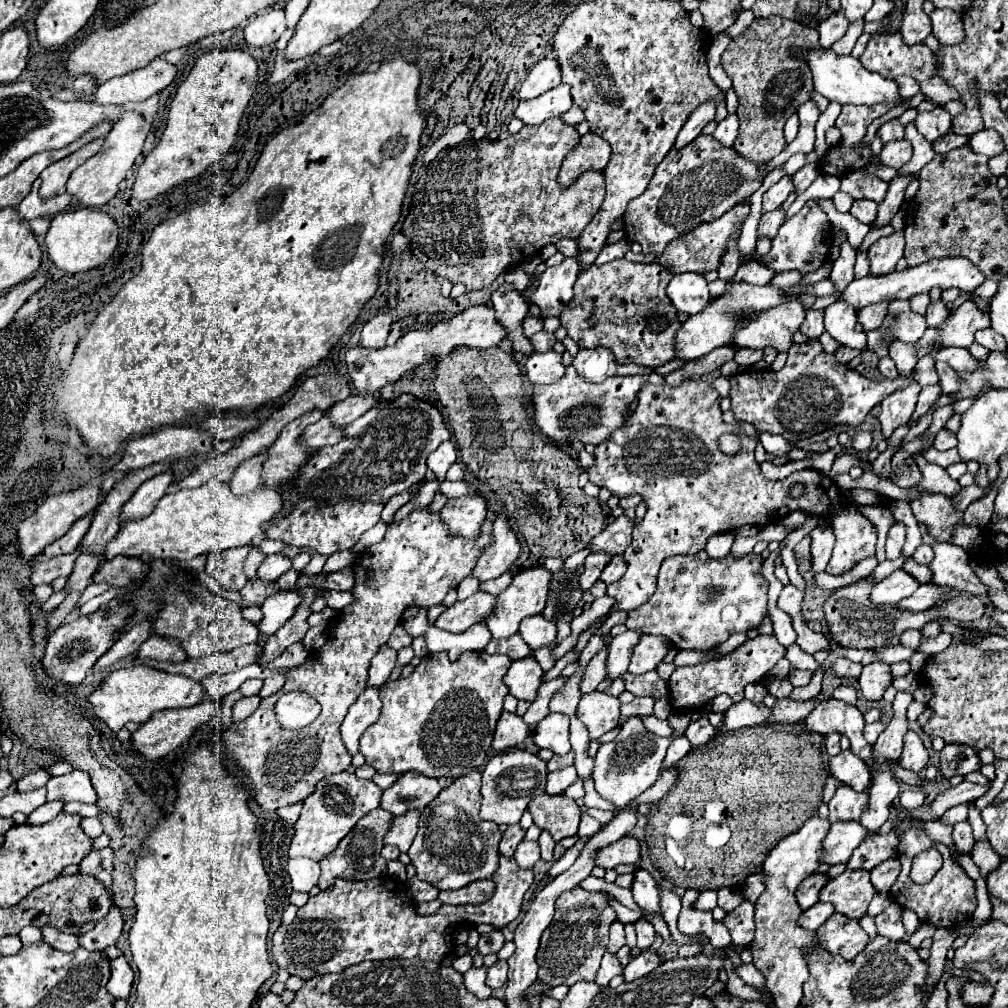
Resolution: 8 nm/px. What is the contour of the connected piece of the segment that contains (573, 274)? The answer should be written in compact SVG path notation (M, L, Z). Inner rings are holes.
M564 258L562 264L546 268L546 272L540 278L540 284L536 288L536 294L532 294L532 304L536 304L542 310L542 316L560 316L562 310L572 300L572 286L578 278L580 266L576 258Z

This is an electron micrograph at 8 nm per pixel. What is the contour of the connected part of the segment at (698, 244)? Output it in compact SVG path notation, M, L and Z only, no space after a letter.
M750 202L738 204L736 208L728 210L724 216L720 216L720 220L712 220L708 224L700 224L700 228L688 232L688 236L680 236L680 240L672 240L672 244L668 244L668 248L656 258L664 268L674 268L670 272L710 272L716 270L720 264L720 258L724 254L726 248L726 240L730 238L730 234L734 234L746 220L750 212Z

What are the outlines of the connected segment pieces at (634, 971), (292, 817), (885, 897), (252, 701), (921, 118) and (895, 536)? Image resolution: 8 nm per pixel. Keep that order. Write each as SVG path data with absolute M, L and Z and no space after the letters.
M644 950L640 956L630 958L628 966L624 968L624 980L630 982L630 980L636 980L636 978L642 978L642 976L650 974L656 966L660 966L660 962L664 962L664 958L658 952Z
M294 804L294 806L286 806L286 808L280 808L278 814L280 818L284 818L288 824L294 824L300 816L300 810L302 810L302 804Z
M876 892L876 896L874 896L874 898L872 898L872 902L868 904L868 914L870 914L870 916L878 916L878 914L880 914L880 912L884 912L890 904L892 904L890 894Z
M242 696L234 706L232 706L232 718L234 722L246 720L260 704L260 696Z
M938 106L932 112L920 112L918 118L914 120L914 126L918 128L918 132L928 142L936 142L938 138L942 138L942 136L948 134L950 120L952 120L952 116L942 106Z
M896 522L890 532L888 532L888 540L886 540L886 558L888 560L896 560L900 556L900 550L904 546L906 534L904 534L904 524Z

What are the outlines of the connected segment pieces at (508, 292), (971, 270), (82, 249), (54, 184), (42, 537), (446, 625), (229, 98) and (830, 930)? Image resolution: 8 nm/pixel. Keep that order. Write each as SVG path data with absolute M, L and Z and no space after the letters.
M502 284L492 292L492 304L496 320L502 324L502 328L506 330L506 340L510 340L512 344L512 354L532 356L534 348L522 332L522 322L528 314L528 304L524 302L524 298L510 284Z
M942 258L942 260L928 260L926 264L920 264L916 268L906 268L904 272L890 272L888 276L866 276L860 280L854 280L848 284L848 288L842 294L842 300L852 304L854 308L864 308L868 304L876 302L892 302L892 300L904 300L920 292L928 292L932 286L940 288L958 288L962 292L974 292L984 282L984 274L966 258Z
M78 208L56 214L52 218L50 230L44 240L44 250L60 270L76 274L102 266L112 256L116 240L118 240L118 226L106 212L98 208Z
M104 138L92 140L92 144L86 144L84 148L76 150L72 156L62 158L60 162L50 164L42 174L42 186L40 186L40 196L42 198L52 198L62 192L66 192L66 182L70 178L70 172L74 172L80 164L84 164L90 156L94 156L104 144Z
M96 484L96 486L84 486L84 488L72 490L72 492L60 492L60 494L50 496L36 510L34 516L30 516L28 520L24 520L18 526L18 540L20 540L20 556L22 556L22 560L30 560L30 558L38 556L48 544L52 544L54 540L62 538L76 520L84 518L86 514L92 514L96 510L96 506L100 504L100 496L102 496L100 484Z
M478 590L478 592L472 594L470 598L462 600L462 602L458 600L458 602L454 602L450 608L446 608L446 610L438 616L436 628L442 628L442 630L454 632L454 634L466 632L472 624L482 622L482 620L492 612L494 602L496 602L496 596Z
M214 50L196 60L188 78L176 90L162 138L138 168L132 198L140 202L152 200L170 188L204 174L228 154L238 134L240 118L256 90L256 70L256 60L242 50Z
M832 914L816 934L820 936L822 948L832 954L840 954L844 960L854 960L870 940L870 936L860 928L858 920L848 920L840 914Z

